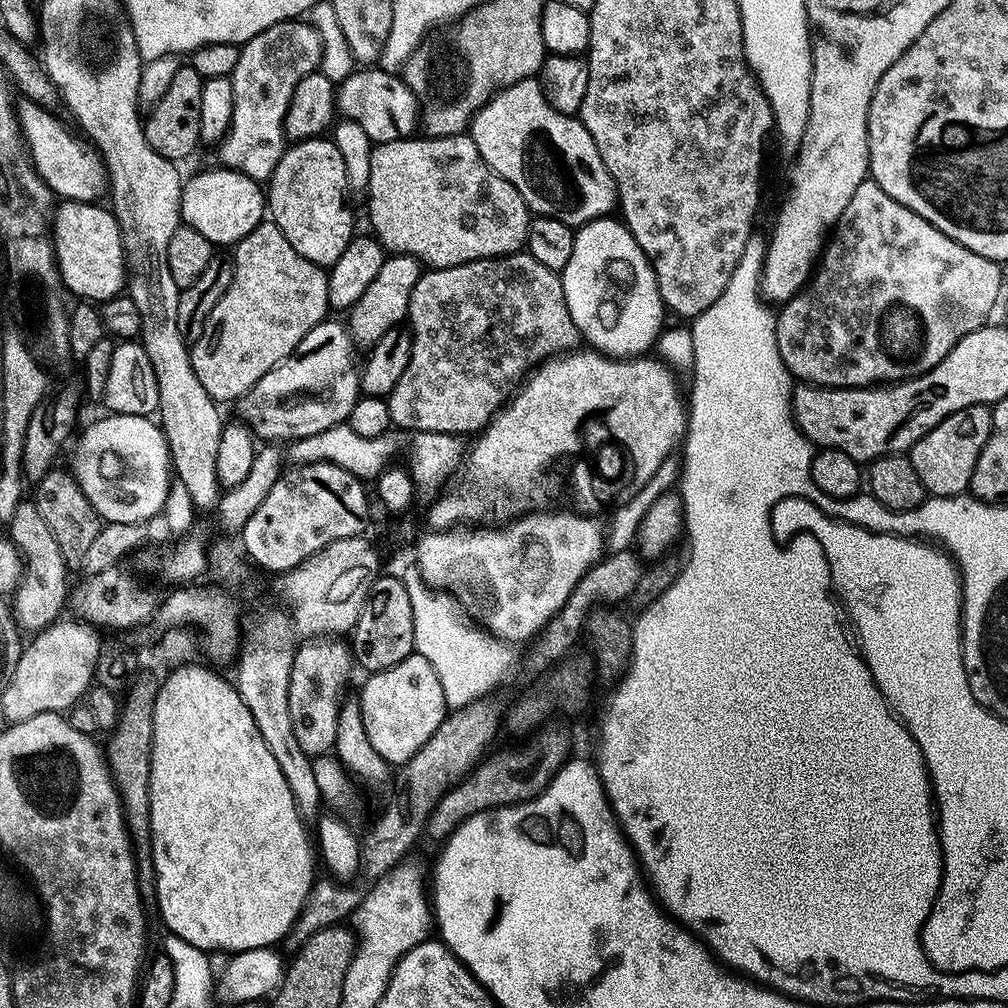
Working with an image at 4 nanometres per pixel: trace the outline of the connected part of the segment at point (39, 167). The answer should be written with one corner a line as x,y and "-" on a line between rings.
21,99
18,104
19,126
31,166
44,180
53,195
61,201
96,202
110,188
108,167
104,158
87,139
71,132
45,105

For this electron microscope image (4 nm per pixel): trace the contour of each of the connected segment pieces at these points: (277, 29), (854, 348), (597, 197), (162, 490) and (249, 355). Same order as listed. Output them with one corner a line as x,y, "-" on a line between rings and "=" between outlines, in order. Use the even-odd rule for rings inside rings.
307,19
283,20
244,41
239,51
240,57
231,72
234,114
227,134
218,145
219,163
225,168
246,174
251,180
267,182
284,157
284,119
294,90
302,78
320,67
323,58
322,38
=
869,178
864,180
858,190
854,190
854,198
846,202
846,210
842,210
840,219
834,225
834,237
836,240
829,239
822,252
822,259
815,269
814,278
809,279
808,283
792,297
791,300
783,301
781,312
776,316
776,337
778,338
778,350
782,362
787,366
789,373
797,381
806,384
818,384
822,388
867,388
869,386
879,386
885,382
899,382
901,380
911,380
914,376
919,376
922,372
928,372
966,334
984,327
988,316
992,312
992,307
996,304
996,299
1000,296
1000,268
997,261
990,258
982,258
974,254
974,250
966,250
954,238
942,234
926,218
914,214
902,202
894,202
882,186
878,186
876,181
=
529,78
527,80
520,80
516,84
508,84
505,88
493,92
492,97
472,117
470,121
470,135
478,146
478,154
499,176
506,178
506,182
510,182
514,186
514,190
518,190
518,194
522,194
529,213
537,216
558,218
567,224
579,226
581,224
589,224
589,222
597,218
607,217
609,214
617,211
618,197
616,195
616,183
614,182
614,178
604,168
604,164
600,161
599,156
596,155
596,143
594,142
594,138
590,138
590,130
586,130
586,126
576,116
567,116
558,110
554,110
554,106
550,106
550,102
546,102
544,91
540,88
539,79
=
104,414
78,440
79,436
72,452
70,471
101,521
142,523
163,513
168,489
174,483
174,469
168,455
168,439
155,419
=
261,222
245,240
235,245
234,259
234,278
226,294
222,294
218,306
210,310
206,326
195,337
190,348
198,382
202,382
202,390
206,390
206,394
210,394
210,398
217,402
236,402
246,395
267,371
286,360
307,332
318,326
330,312
327,271
319,264
302,258
302,254
290,246
286,234
282,234
277,224

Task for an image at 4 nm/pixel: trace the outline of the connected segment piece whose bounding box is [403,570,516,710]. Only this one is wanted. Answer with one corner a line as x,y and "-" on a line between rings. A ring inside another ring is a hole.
412,570
403,581
414,609
415,651
434,666
434,674
438,674
438,682
442,682
445,705
452,710
460,709
492,694
488,692
494,691
507,678
516,660
512,649
515,647
485,634
475,623
469,622
456,601
447,592
429,588
419,571

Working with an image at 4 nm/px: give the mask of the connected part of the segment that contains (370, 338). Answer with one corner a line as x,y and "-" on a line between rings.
392,254
384,259
382,270
378,270
374,282
366,286
366,294
362,294
362,298
358,298
356,305
347,313
347,329
356,346
361,349
364,347
364,350
371,349
372,345
378,342
378,338
386,334
386,330
405,323
410,306
410,296
421,275
422,265
414,256

